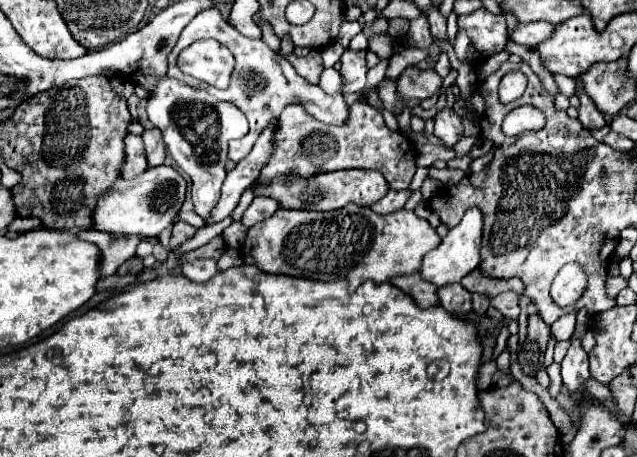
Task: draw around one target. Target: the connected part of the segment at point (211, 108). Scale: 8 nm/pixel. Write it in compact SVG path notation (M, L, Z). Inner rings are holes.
M168 75L160 77L152 89L146 103L146 113L152 125L164 133L164 143L174 161L192 177L194 211L202 219L208 219L208 213L214 211L220 199L220 189L226 177L224 163L228 155L228 141L248 133L248 119L232 103L216 101L204 89L194 89Z

